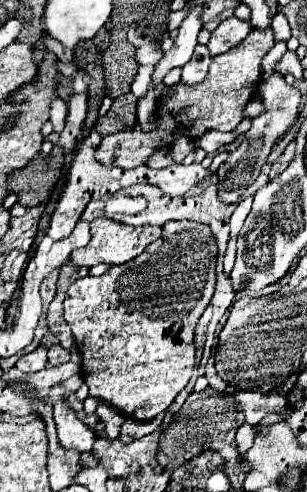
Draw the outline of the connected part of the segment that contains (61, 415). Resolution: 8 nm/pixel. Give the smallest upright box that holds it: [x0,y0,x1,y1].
[54,399,96,453]

